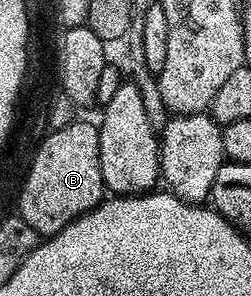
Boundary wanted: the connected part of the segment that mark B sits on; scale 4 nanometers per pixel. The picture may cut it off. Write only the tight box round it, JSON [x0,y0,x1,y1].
[21,119,105,238]

